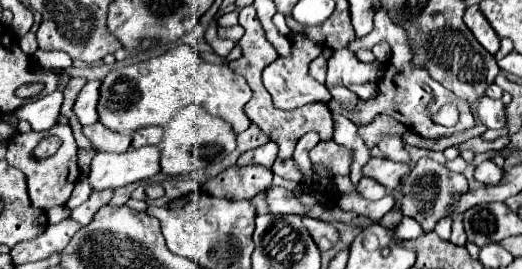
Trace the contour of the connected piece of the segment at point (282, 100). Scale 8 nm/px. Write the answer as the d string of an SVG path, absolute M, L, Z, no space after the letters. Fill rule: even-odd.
M291 32L289 40L291 40L291 48L293 48L291 56L277 58L273 64L269 64L263 70L263 84L269 90L269 94L273 96L273 104L281 110L295 110L295 108L311 104L311 102L329 102L331 100L329 90L323 84L319 84L315 78L311 78L307 72L309 62L321 54L321 46L311 42L307 36L295 34L295 32Z

